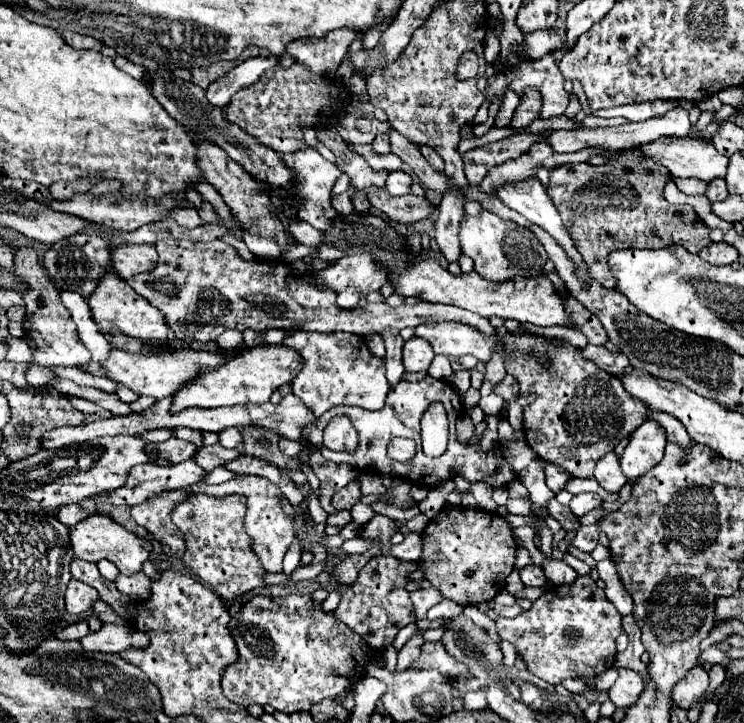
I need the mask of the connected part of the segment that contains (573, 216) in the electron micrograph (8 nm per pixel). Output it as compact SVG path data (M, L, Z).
M638 147L626 149L626 153L620 159L610 159L600 167L576 163L556 167L550 173L550 199L554 199L554 205L558 207L558 211L562 213L562 221L566 223L566 229L570 231L570 235L574 235L578 251L590 267L590 275L602 287L614 287L614 277L610 275L610 271L606 271L606 255L612 249L664 249L666 245L682 245L698 253L702 247L710 243L706 225L698 219L696 211L690 205L670 205L664 199L662 189L668 177L670 171L666 171L652 159L646 159L642 151L638 151Z

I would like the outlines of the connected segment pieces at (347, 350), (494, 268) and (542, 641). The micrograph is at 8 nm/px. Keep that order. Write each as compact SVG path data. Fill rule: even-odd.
M344 331L336 333L294 333L288 335L282 345L294 347L302 353L304 367L292 379L292 393L320 417L334 405L356 405L362 409L382 409L386 395L390 393L392 385L386 379L386 365L384 359L370 353L366 347L366 339L360 335L350 335Z
M494 213L476 217L464 217L460 223L460 247L462 253L474 259L474 269L490 281L506 281L512 277L538 277L542 275L548 259L540 239L528 229L514 221L504 221Z
M590 575L578 577L570 585L550 587L538 597L528 611L514 619L498 619L496 631L500 639L510 641L524 657L532 675L558 685L564 679L594 679L608 669L616 657L616 637L622 633L622 615L606 599L604 589Z

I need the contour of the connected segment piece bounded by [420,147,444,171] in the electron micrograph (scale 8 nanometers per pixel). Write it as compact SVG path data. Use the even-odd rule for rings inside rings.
M420 147L420 151L422 151L424 159L428 161L428 165L430 165L432 169L436 169L436 171L442 171L444 163L442 163L442 157L440 157L436 151L430 151L430 147Z

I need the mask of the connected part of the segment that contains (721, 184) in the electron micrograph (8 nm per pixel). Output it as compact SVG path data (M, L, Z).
M712 179L708 183L708 191L706 191L706 197L710 201L722 201L728 197L728 191L726 191L726 181L724 179Z

